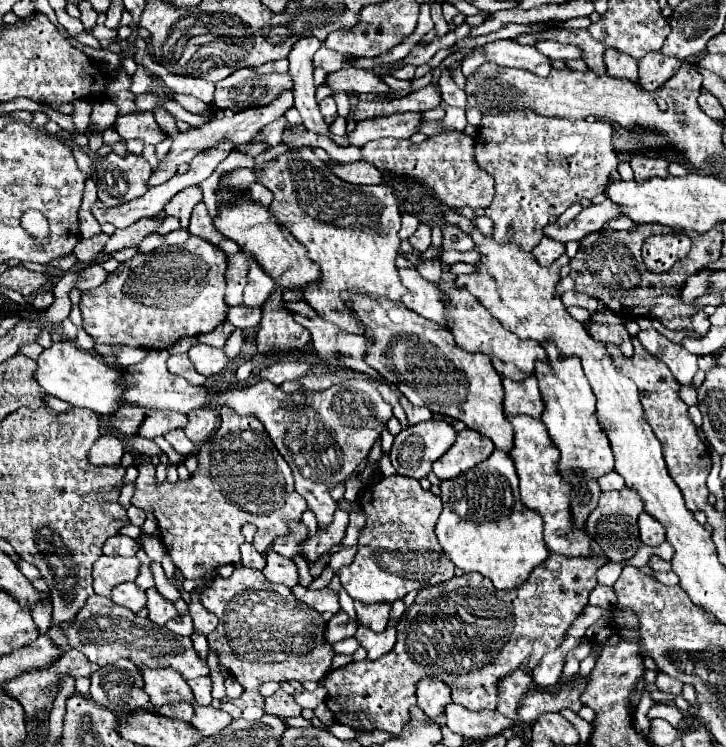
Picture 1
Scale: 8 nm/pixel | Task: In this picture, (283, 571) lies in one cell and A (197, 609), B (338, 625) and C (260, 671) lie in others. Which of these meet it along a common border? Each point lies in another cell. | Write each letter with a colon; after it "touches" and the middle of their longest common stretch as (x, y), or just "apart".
A: apart
B: apart
C: touches (274, 582)

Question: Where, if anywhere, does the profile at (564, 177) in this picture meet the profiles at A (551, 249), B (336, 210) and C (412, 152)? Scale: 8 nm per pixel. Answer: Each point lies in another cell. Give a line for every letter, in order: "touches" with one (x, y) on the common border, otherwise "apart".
A: touches (537, 244)
B: apart
C: touches (485, 171)

